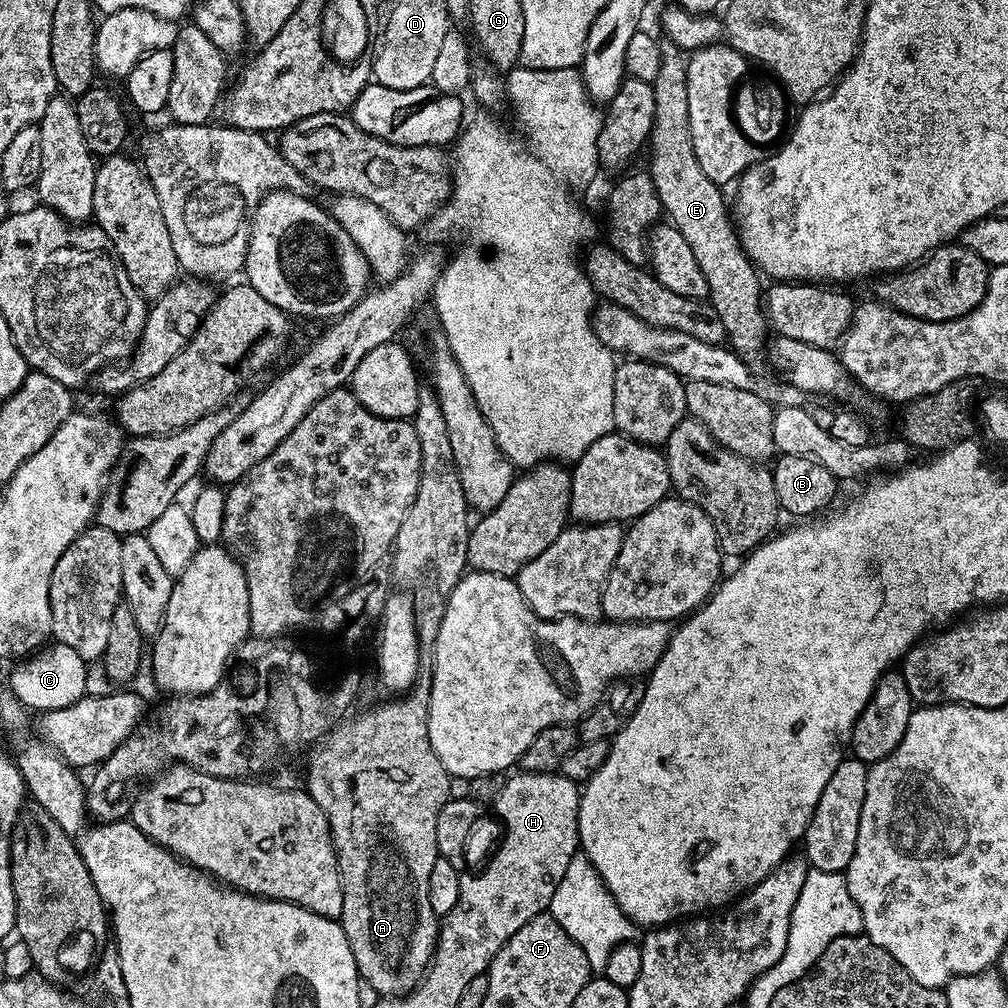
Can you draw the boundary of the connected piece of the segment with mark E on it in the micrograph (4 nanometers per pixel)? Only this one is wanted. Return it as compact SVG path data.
M669 42L661 43L660 53L662 70L658 70L658 78L651 83L656 113L650 137L650 175L667 219L682 234L682 238L686 238L690 250L694 250L694 258L698 258L698 266L702 266L702 274L706 274L707 299L722 318L732 351L743 360L756 362L765 351L770 333L766 308L762 303L762 288L760 292L762 276L744 253L737 229L730 219L729 205L728 208L724 205L721 185L710 182L702 166L698 166L694 142L690 138L690 114L686 98L689 57L683 49Z

